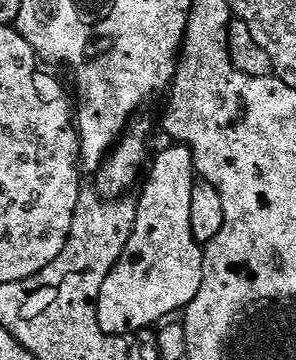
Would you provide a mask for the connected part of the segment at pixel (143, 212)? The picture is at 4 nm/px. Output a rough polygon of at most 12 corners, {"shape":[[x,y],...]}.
{"shape":[[192,153],[147,166],[132,234],[94,301],[110,337],[187,309],[202,287]]}

